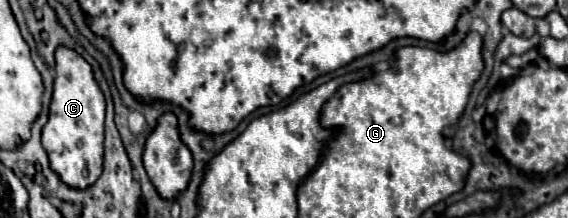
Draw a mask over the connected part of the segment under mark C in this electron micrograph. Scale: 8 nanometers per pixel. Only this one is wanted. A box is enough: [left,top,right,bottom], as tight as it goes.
[43,48,105,190]

